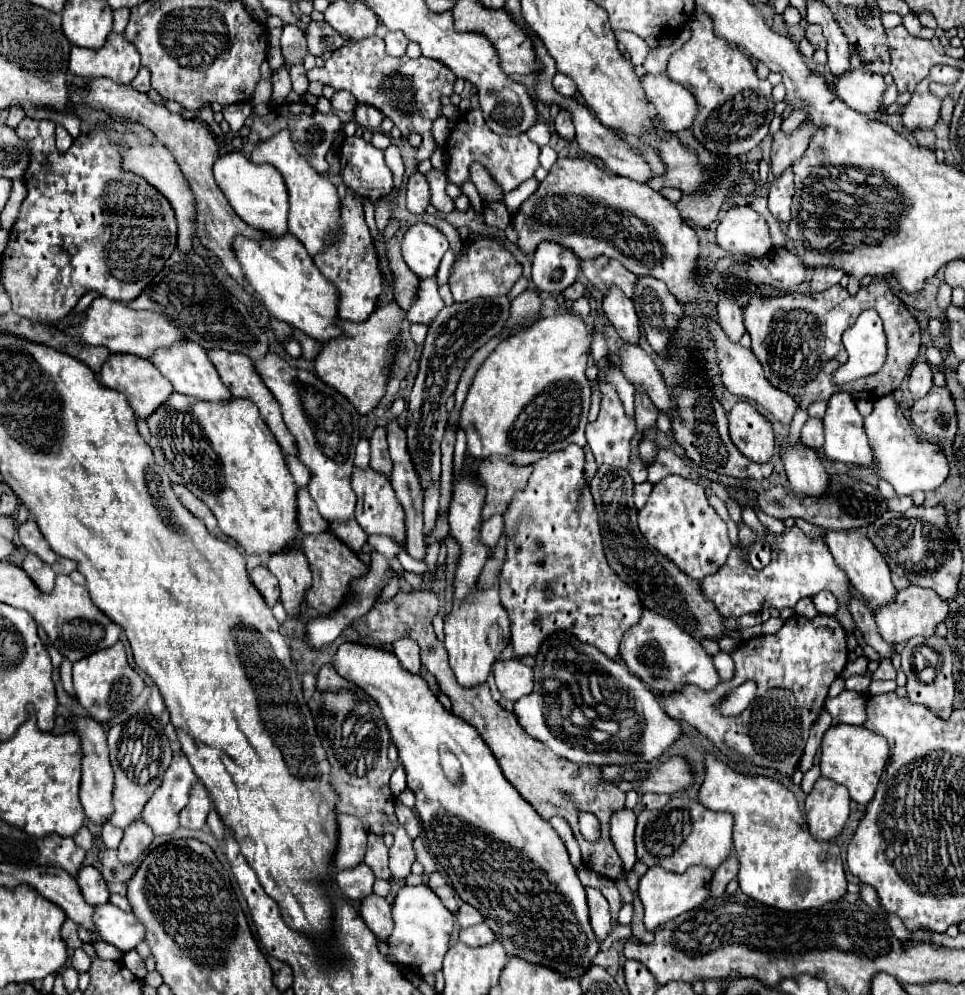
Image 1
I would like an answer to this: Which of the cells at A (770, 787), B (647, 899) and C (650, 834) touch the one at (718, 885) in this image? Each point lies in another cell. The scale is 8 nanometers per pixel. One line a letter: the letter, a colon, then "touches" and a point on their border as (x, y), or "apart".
A: touches (738, 862)
B: touches (709, 883)
C: touches (723, 862)

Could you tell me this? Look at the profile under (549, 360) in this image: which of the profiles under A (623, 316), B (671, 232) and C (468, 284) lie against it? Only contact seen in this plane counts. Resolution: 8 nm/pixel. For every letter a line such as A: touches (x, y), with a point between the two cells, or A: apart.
A: apart
B: apart
C: apart

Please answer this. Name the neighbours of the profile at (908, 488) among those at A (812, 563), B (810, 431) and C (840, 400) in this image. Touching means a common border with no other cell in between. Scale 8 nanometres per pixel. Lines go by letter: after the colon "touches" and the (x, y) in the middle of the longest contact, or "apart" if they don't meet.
A: apart
B: apart
C: touches (868, 444)

